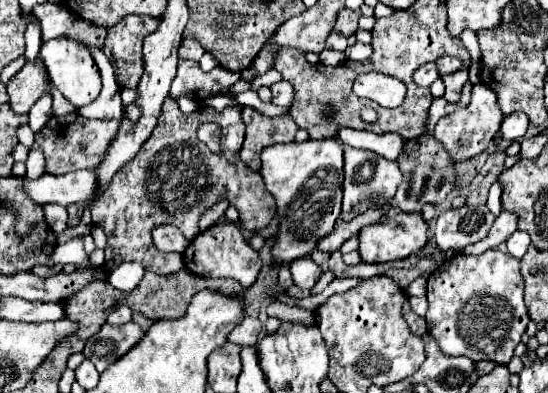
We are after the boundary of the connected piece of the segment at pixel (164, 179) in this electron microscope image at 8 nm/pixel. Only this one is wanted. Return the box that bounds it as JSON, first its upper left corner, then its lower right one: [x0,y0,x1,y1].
[89,98,277,274]

